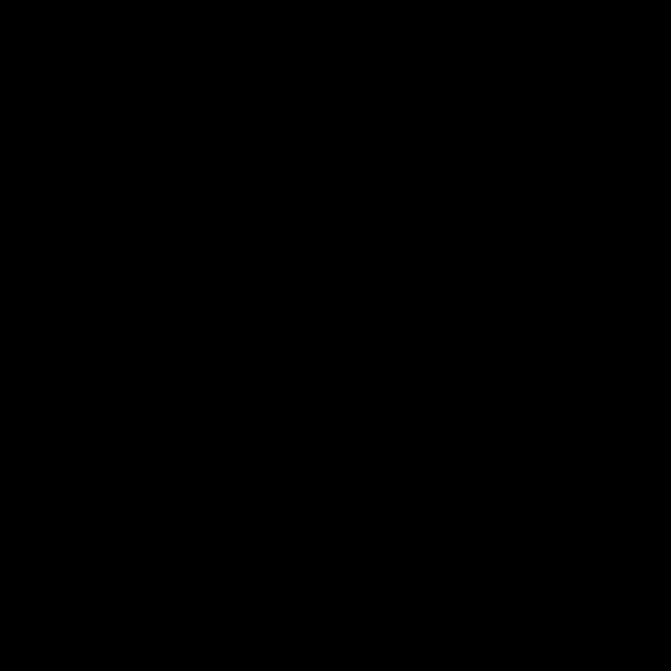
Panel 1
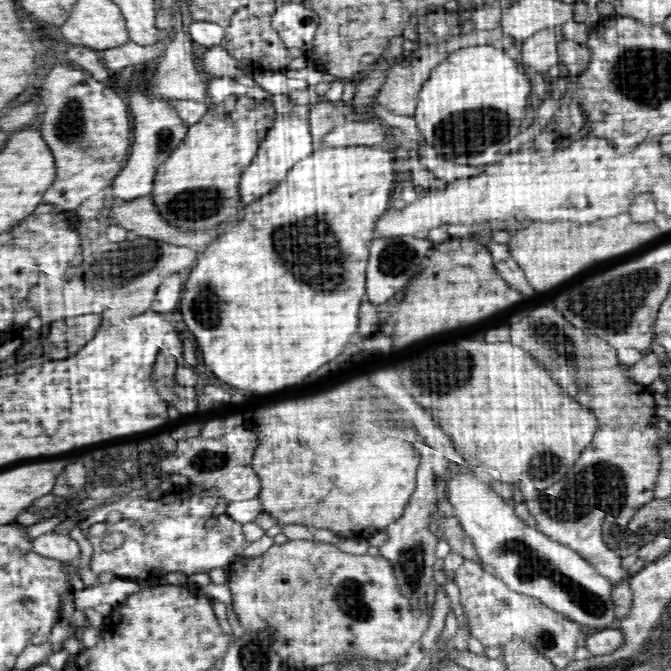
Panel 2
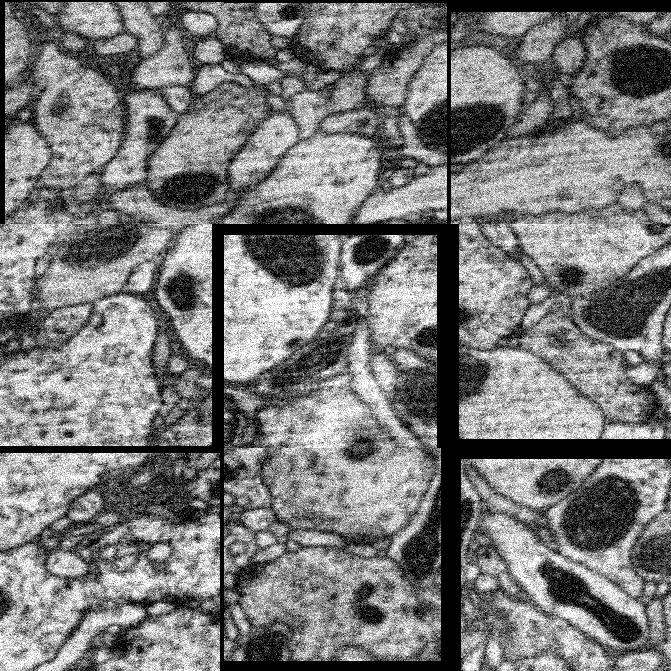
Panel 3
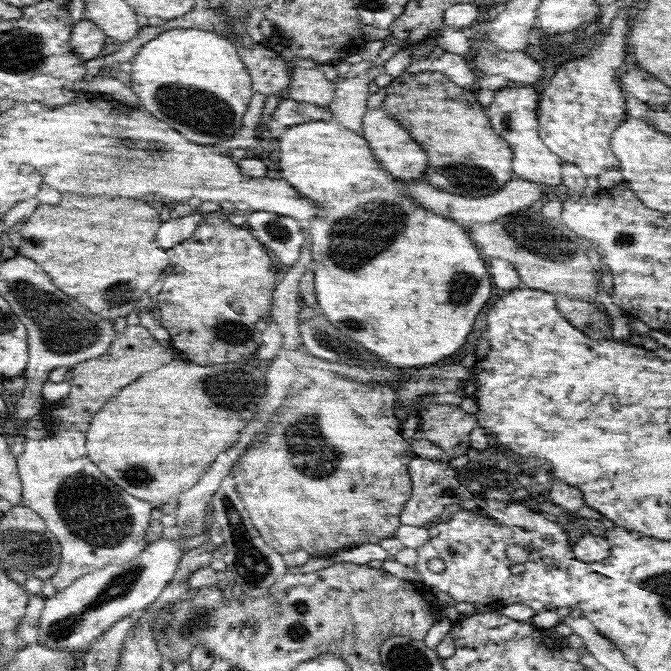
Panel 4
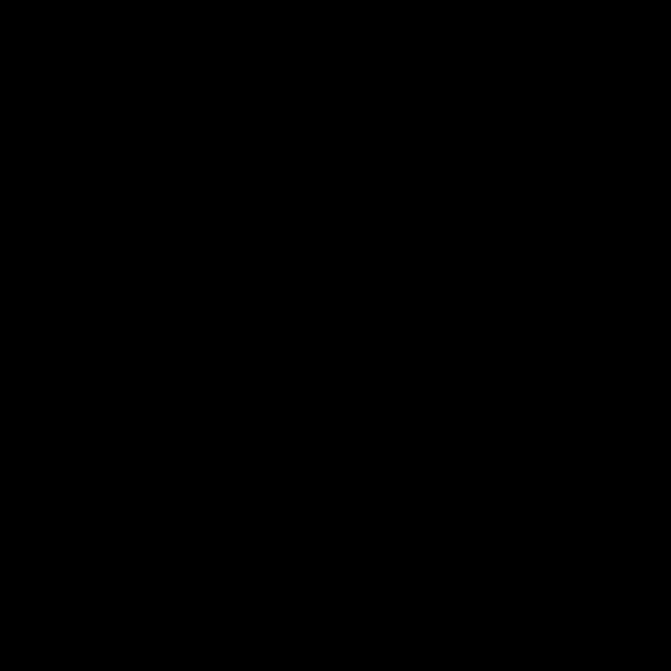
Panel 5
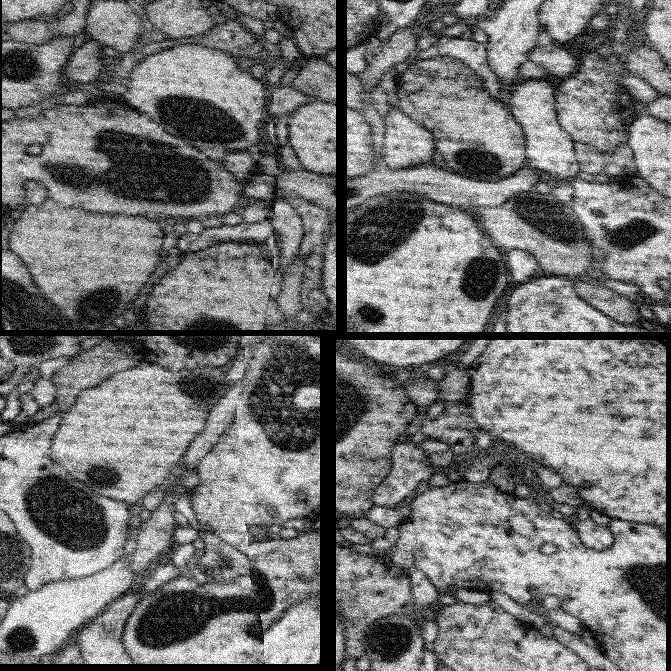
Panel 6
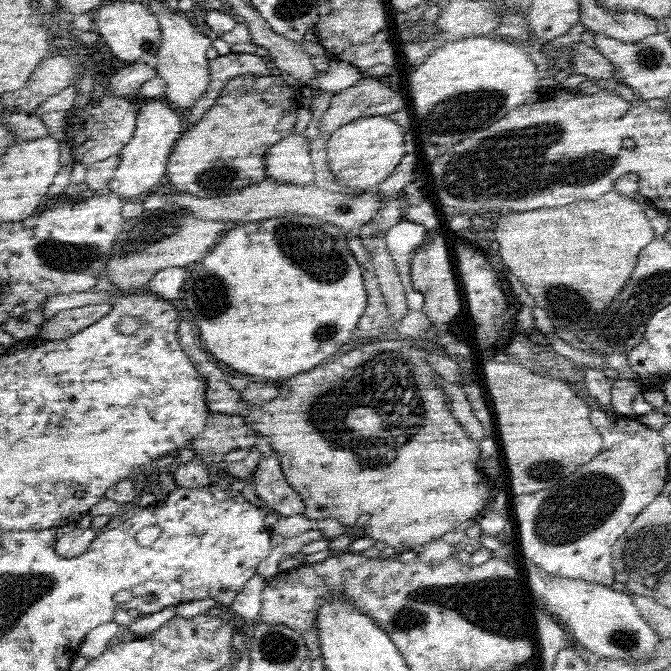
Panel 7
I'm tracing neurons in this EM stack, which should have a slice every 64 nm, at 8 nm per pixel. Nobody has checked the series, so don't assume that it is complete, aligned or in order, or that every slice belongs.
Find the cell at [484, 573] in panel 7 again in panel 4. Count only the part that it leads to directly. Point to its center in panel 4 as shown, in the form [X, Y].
[349, 610]

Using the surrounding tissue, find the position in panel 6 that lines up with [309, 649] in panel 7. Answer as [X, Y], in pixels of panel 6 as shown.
[360, 639]

